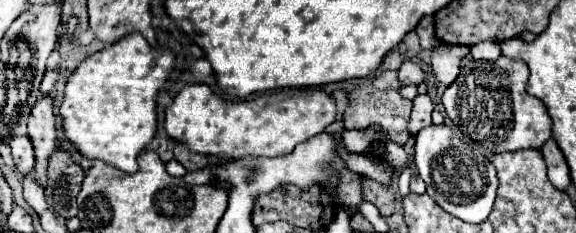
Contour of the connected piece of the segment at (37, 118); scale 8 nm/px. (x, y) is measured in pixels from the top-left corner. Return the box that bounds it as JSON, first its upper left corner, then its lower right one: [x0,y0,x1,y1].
[28,95,58,185]

